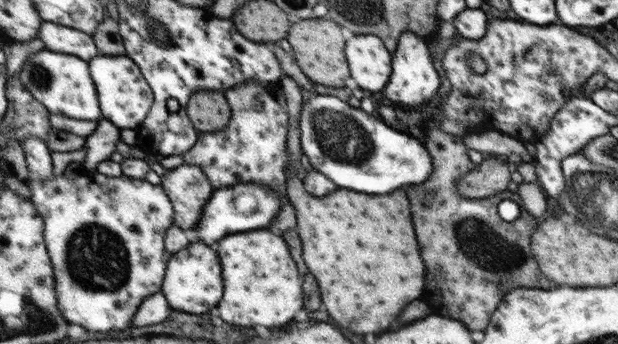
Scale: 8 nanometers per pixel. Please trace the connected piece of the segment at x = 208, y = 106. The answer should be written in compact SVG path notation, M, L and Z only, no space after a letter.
M198 90L190 96L187 115L198 132L223 132L231 117L231 106L221 91Z

